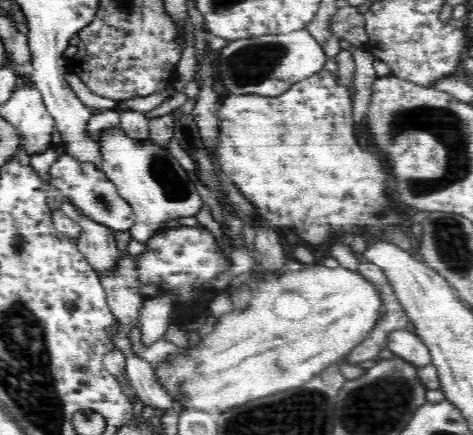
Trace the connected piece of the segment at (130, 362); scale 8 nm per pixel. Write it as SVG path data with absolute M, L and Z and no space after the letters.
M119 324L118 330L119 332L114 334L114 349L124 352L124 357L126 357L125 374L131 387L145 406L154 408L155 414L158 414L160 410L166 413L171 411L174 400L158 384L157 378L153 374L152 364L134 353L128 338L129 329L124 324Z

